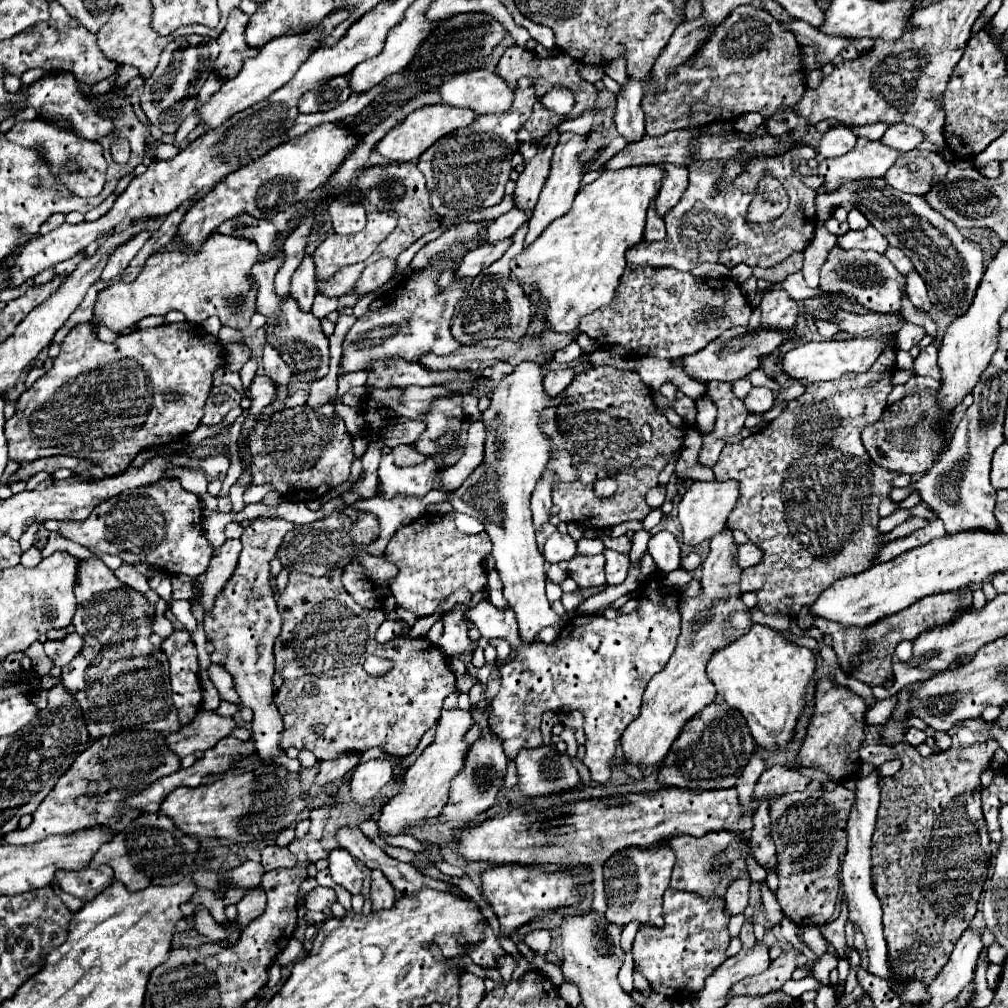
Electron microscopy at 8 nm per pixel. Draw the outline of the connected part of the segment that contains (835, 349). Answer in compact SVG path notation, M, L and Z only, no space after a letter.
M885 335L881 339L875 337L853 337L853 339L845 339L845 341L811 341L805 343L797 349L791 349L783 355L783 371L793 377L793 379L801 379L805 383L811 381L829 381L835 379L843 373L855 371L855 373L863 373L867 371L873 361L879 357L879 353L885 347L895 347L895 337L893 335Z

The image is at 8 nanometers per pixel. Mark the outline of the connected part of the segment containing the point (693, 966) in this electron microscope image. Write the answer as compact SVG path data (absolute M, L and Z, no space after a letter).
M667 889L663 897L663 927L643 925L633 941L635 967L649 981L655 993L663 993L669 1001L691 1001L705 985L705 979L727 959L729 947L729 915L723 897L709 901L699 893Z

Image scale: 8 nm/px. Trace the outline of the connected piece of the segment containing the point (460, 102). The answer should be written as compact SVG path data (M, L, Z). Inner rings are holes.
M467 71L439 87L445 105L465 107L475 113L503 113L513 103L513 89L493 71Z

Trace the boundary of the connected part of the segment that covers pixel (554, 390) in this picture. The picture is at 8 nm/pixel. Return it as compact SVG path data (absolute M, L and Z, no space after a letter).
M557 369L557 371L549 371L545 375L545 391L551 395L551 397L557 397L569 383L571 379L575 377L575 373L571 369Z

